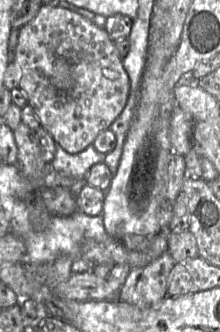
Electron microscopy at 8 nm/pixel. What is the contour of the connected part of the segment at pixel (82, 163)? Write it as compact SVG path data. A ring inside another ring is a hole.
M56 143L56 153L49 167L62 176L84 180L90 168L104 162L106 154L98 152L93 144L83 151L70 154Z

